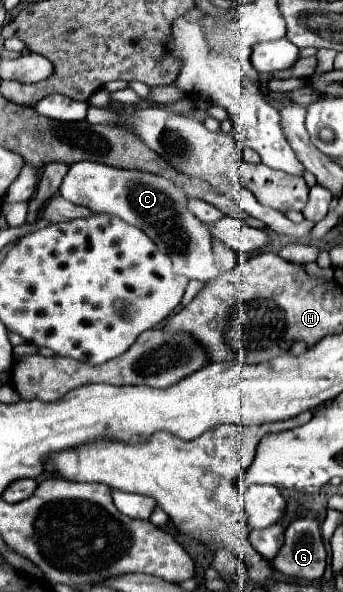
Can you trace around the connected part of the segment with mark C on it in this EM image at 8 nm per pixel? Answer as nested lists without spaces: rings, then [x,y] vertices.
[[[80,161],[70,165],[60,185],[60,195],[74,205],[90,207],[96,213],[118,215],[126,223],[142,229],[158,245],[158,249],[172,259],[176,273],[184,275],[186,279],[210,283],[222,275],[214,259],[212,237],[206,231],[206,225],[200,219],[194,219],[190,211],[186,211],[186,195],[164,177]]]

